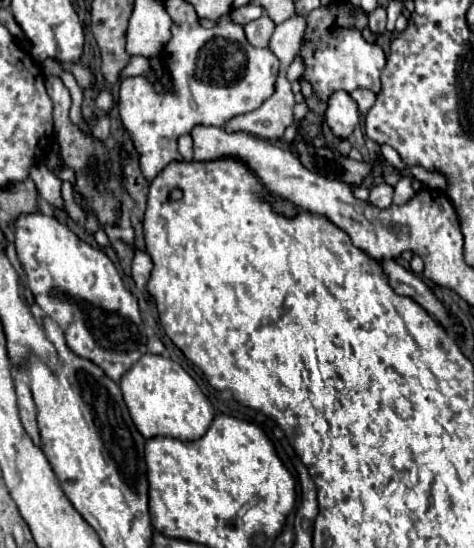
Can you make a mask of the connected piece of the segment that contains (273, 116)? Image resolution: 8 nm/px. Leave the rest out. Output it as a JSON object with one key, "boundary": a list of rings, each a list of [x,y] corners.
{"boundary":[[[279,74],[275,84],[275,94],[267,98],[261,108],[231,118],[225,124],[227,132],[247,132],[259,138],[281,138],[285,128],[293,122],[293,106],[295,98],[291,92],[291,84],[285,76]]]}

